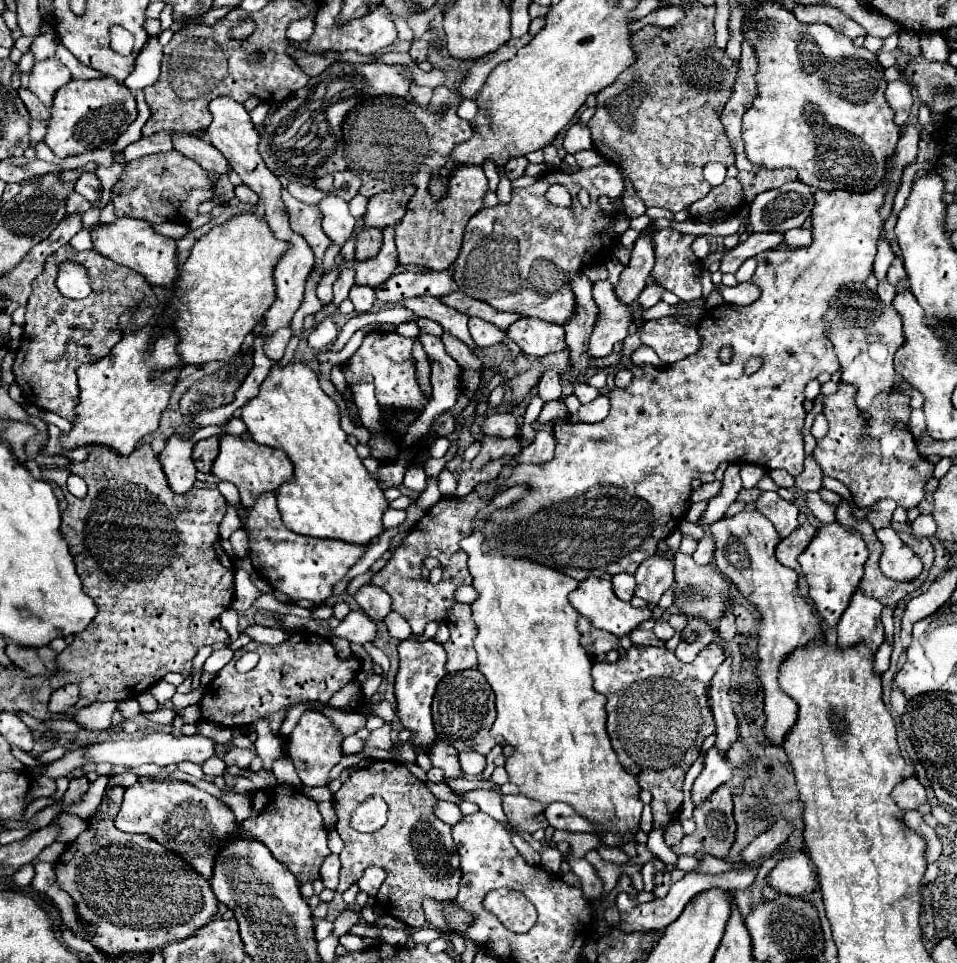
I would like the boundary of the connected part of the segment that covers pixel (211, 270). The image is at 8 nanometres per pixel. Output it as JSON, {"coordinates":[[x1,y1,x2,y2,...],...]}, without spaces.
{"coordinates":[[246,211,200,237,188,261,180,267,172,301,164,307,160,319,174,327,180,337,178,355,184,367,232,361,240,353,246,335,274,303,272,271,288,243,278,241,266,225,256,213]]}

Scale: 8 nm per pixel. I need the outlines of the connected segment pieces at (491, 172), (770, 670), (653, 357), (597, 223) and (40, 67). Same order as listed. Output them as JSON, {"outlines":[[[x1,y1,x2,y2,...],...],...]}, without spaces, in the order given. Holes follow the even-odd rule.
{"outlines":[[[487,160,482,169,484,169,486,177,488,177,488,189,490,189,490,191,496,191,496,187,498,187,498,183,500,183,500,175,498,175,496,165,494,165,492,161]],[[740,511,732,519,720,519,710,525,716,553,714,563,722,575,726,575,736,589,748,599,748,603,760,613,762,623,758,627,758,665,756,675,764,685,764,733,772,745,782,745,792,731,792,723,798,717,798,705,784,695,778,685,778,671,782,661,798,647,824,641,820,619,814,615,812,603,804,601,798,593,798,573,780,565,774,557,774,549,780,543,780,535,772,527,770,519,758,511]],[[640,345,640,347,634,351,632,361,634,361,636,365,650,363,650,365,654,365,654,367,664,367,664,365,662,365,662,361,658,359,658,355,652,351,652,347,646,347,646,345]],[[596,165,590,169,580,169,578,173,566,175,562,171,548,171,542,177,538,177,538,181,530,187,524,189,514,189,512,191,512,201,508,205,496,205,492,209,482,209,480,213,476,213,468,225,466,225,466,233,464,233,464,243,460,249,458,259,454,261,454,281,460,287,462,293,476,297,484,303,490,303,492,307,500,309,500,311,514,311,514,313,522,313,526,317,536,317,536,319,544,319,544,321,552,321,562,325,564,321,568,321,574,313,576,301,574,301,574,293,570,289,570,281,568,281,568,273,580,273,582,269,586,269,592,263,600,263,604,261,614,247,614,231,612,231,612,219,608,215,602,213,602,209,598,207,598,197,600,195,608,195,610,199,620,199,620,193,624,191,624,179,618,171,616,165],[560,183,564,187,568,187,570,195,572,195,572,205,570,207,556,207,546,199,546,191,550,185],[586,189,590,195,590,205,582,207,582,203,578,201,578,193]],[[46,59,34,63,28,89,44,103,44,107,50,109,56,91,64,87,68,81,70,81,70,71,56,59]]]}

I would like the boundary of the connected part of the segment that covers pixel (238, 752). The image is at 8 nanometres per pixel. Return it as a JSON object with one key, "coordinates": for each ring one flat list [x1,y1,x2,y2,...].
{"coordinates":[[232,749,222,757,226,765,236,765,236,767,248,767,252,759,254,759,254,753,248,749]]}

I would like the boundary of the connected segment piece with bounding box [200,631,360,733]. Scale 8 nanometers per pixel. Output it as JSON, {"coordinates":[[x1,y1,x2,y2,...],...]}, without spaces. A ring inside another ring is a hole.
{"coordinates":[[296,631,284,643,274,647,250,641,246,647,234,653,234,659,228,665,224,665,218,671,216,679,212,679,212,683,206,687,206,693,200,701,202,721,208,719,212,723,234,729,252,725,264,717,268,719,272,733,278,733,284,721,284,713,290,705,296,705,300,701,328,703,328,699,338,689,356,679,358,671,360,671,358,657,352,655,348,659,340,659,330,639,326,637,320,639,320,635,316,633],[246,651,258,653,260,661,252,671,238,673,234,665]]}

